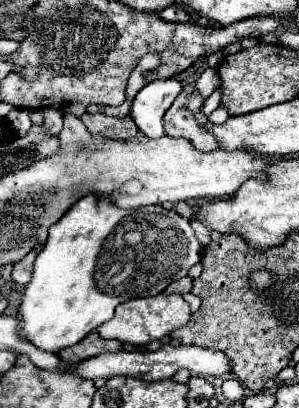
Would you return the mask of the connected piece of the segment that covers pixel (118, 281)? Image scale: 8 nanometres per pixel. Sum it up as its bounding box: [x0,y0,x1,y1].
[20,195,202,353]

